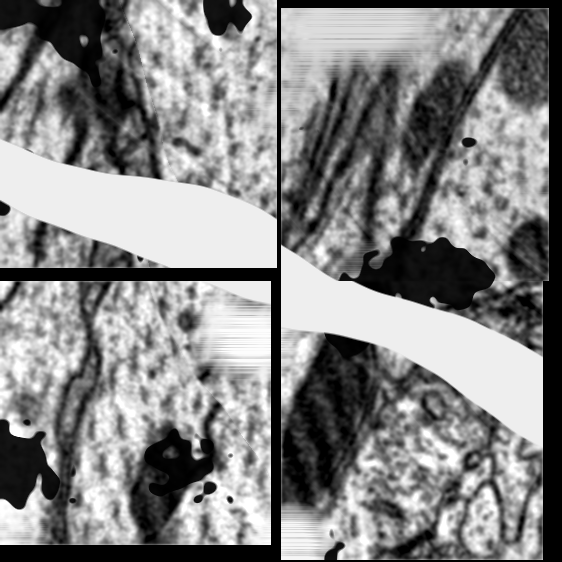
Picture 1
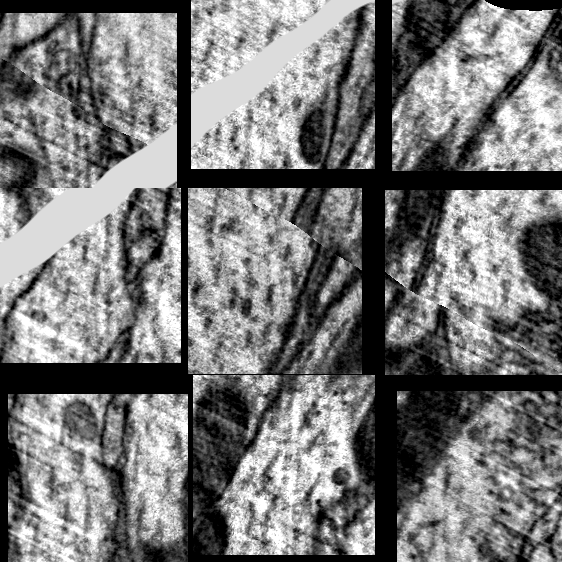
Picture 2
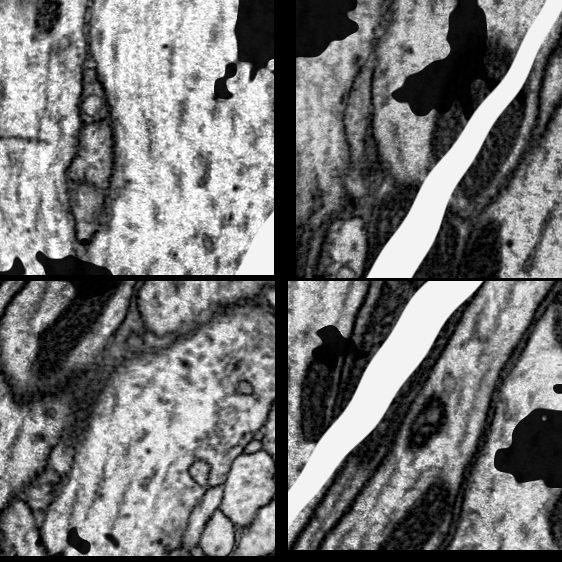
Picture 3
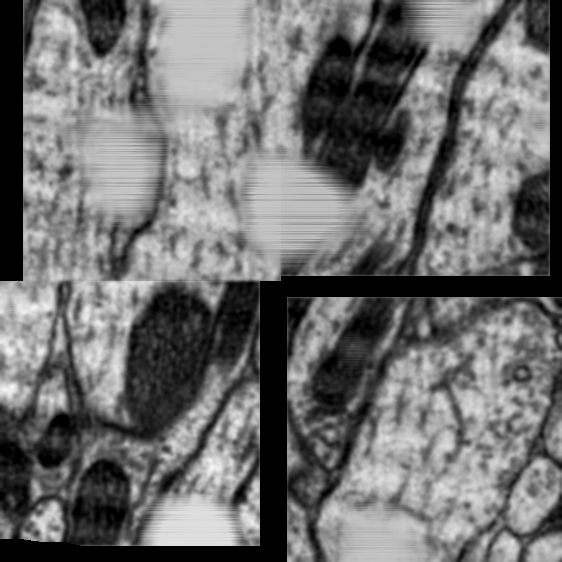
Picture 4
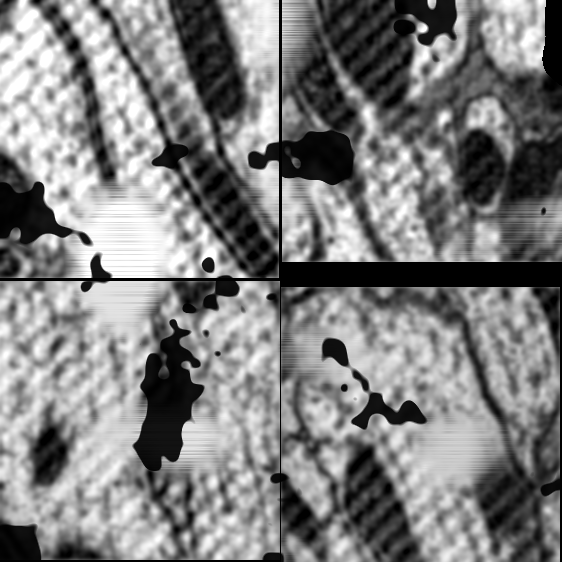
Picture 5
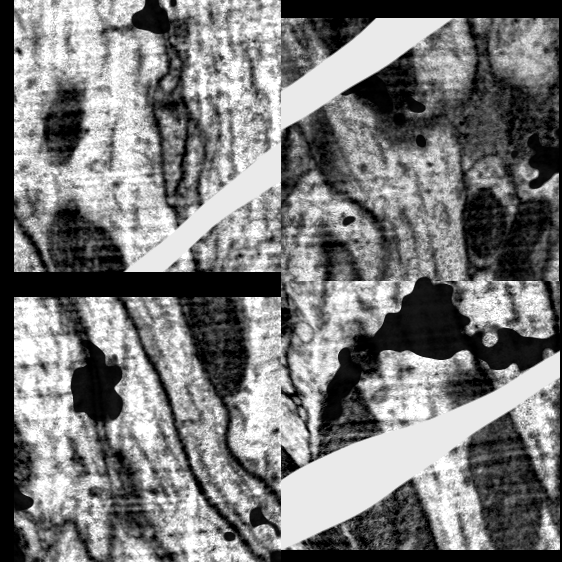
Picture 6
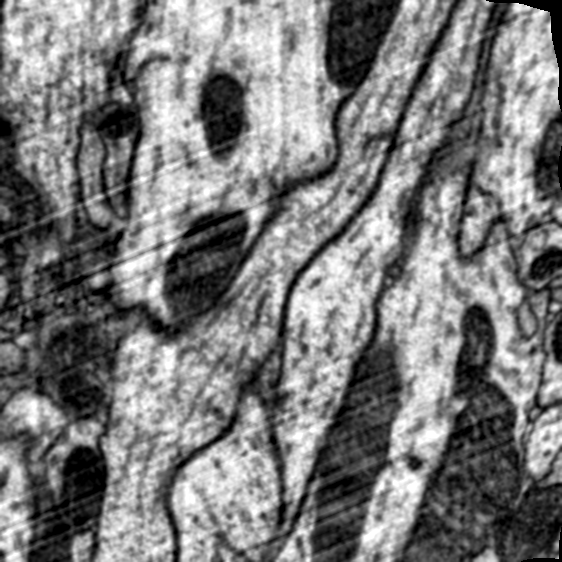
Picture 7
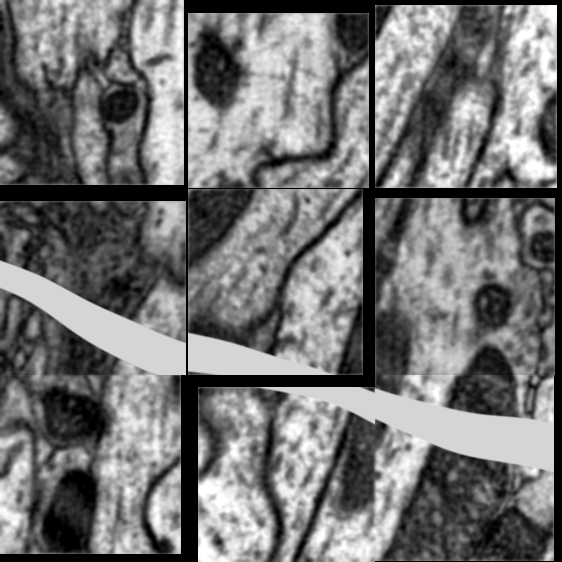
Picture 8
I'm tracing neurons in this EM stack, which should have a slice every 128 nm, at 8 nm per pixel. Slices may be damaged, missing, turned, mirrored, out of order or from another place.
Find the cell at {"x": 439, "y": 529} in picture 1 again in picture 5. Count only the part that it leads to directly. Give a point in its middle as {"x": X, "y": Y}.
{"x": 343, "y": 561}

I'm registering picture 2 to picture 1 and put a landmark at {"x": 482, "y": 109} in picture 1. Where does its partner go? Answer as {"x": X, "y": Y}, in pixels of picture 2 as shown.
{"x": 514, "y": 117}

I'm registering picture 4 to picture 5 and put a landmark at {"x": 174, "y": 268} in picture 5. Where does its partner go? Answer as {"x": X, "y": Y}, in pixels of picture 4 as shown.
{"x": 372, "y": 266}

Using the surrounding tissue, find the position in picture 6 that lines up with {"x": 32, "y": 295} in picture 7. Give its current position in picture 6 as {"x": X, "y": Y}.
{"x": 543, "y": 58}

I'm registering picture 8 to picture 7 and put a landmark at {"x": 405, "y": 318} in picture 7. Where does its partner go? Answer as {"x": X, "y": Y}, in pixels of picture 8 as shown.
{"x": 402, "y": 316}

